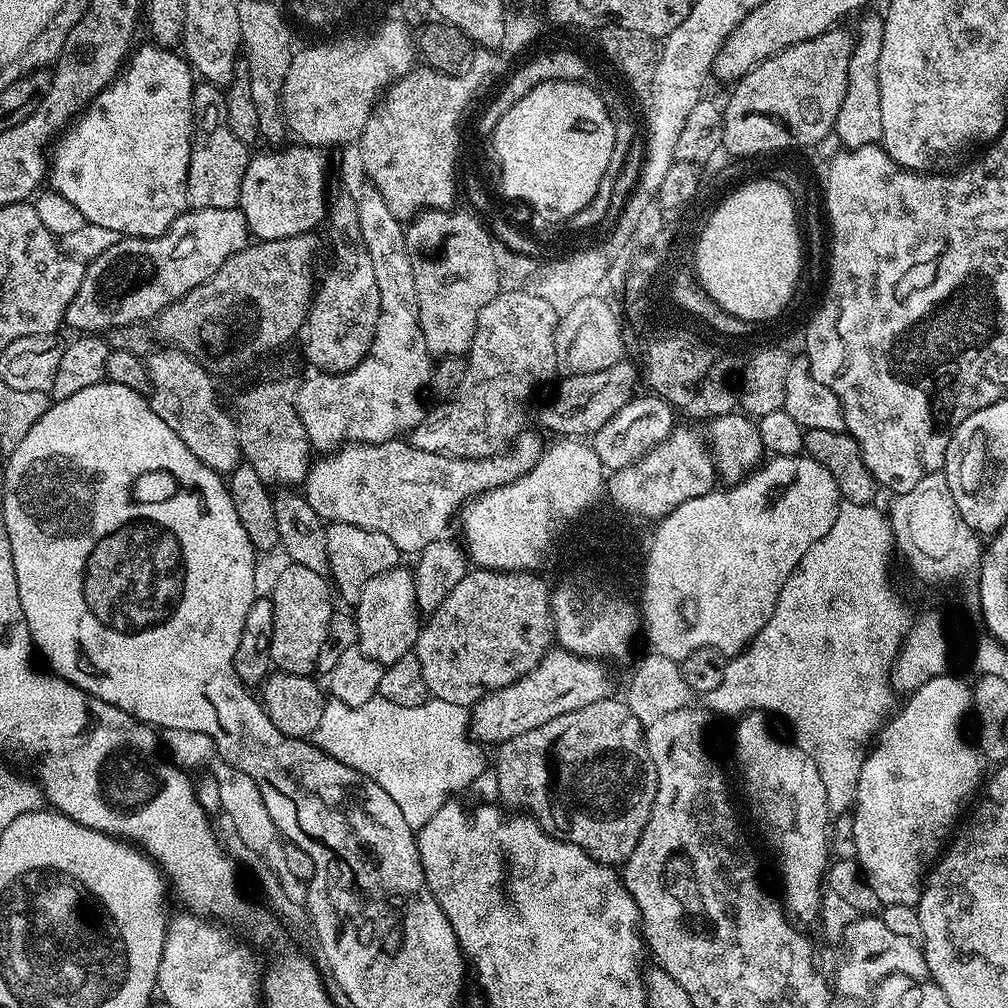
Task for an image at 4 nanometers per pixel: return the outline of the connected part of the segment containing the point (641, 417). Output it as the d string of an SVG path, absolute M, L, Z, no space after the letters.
M647 395L633 396L630 402L626 402L626 406L622 406L622 410L618 410L618 414L614 414L614 418L610 418L610 422L606 422L606 426L602 426L602 430L598 430L590 438L594 454L598 454L602 466L609 473L638 462L647 452L654 450L658 442L662 442L672 433L674 427L672 405L658 395Z

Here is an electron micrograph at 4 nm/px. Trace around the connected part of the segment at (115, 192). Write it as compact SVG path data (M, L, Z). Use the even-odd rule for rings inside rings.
M155 42L147 43L141 48L139 45L129 55L116 79L107 84L75 117L71 127L55 141L56 153L53 151L50 156L51 191L60 192L63 198L76 206L87 223L118 230L121 237L158 237L189 207L188 159L194 135L194 72L179 51L161 47ZM132 160L148 160L136 180L136 193L133 196Z

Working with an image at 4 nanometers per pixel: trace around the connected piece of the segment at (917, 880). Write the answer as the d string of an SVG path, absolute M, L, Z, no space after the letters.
M952 675L930 678L930 682L926 682L905 699L908 701L905 702L904 709L900 713L897 711L875 737L860 771L854 805L854 843L857 846L855 859L860 861L860 868L864 871L868 884L884 906L893 904L910 907L920 903L922 877L953 835L957 827L956 819L959 818L968 795L972 791L975 793L982 784L982 757L973 745L971 748L964 741L964 736L960 733L964 715L973 711L972 688Z

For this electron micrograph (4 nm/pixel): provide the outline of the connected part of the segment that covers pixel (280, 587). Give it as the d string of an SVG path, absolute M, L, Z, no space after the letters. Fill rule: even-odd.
M291 563L283 571L270 597L274 606L274 630L268 658L273 669L299 676L312 676L316 672L318 650L326 642L326 626L330 626L334 611L332 596L329 581L305 566Z

